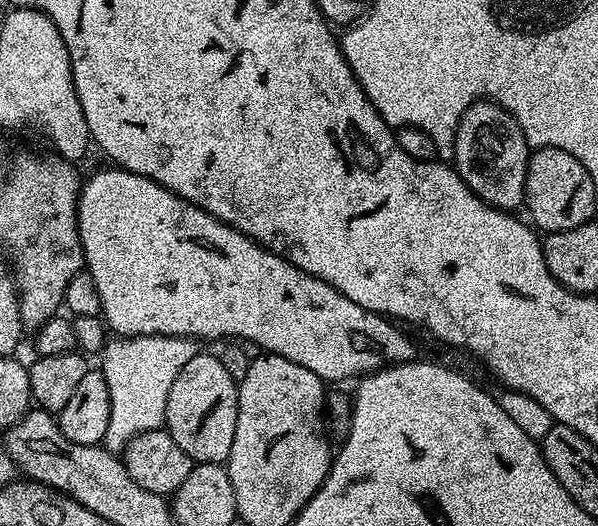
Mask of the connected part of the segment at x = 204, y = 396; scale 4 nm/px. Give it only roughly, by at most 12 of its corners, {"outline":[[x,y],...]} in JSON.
{"outline":[[214,354],[180,368],[164,428],[195,463],[225,463],[238,382]]}

